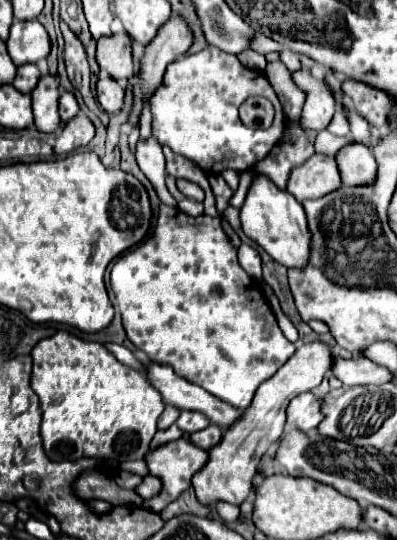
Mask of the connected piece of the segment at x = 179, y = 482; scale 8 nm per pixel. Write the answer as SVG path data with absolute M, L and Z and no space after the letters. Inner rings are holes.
M181 438L181 440L169 442L169 444L153 450L153 452L149 452L147 464L149 464L149 474L157 476L163 482L163 488L157 496L153 496L151 500L145 500L141 504L141 508L147 508L155 514L161 514L173 500L177 500L181 496L181 492L191 488L191 478L195 476L195 472L199 472L199 468L203 468L203 464L207 464L207 452L193 446L189 440Z

